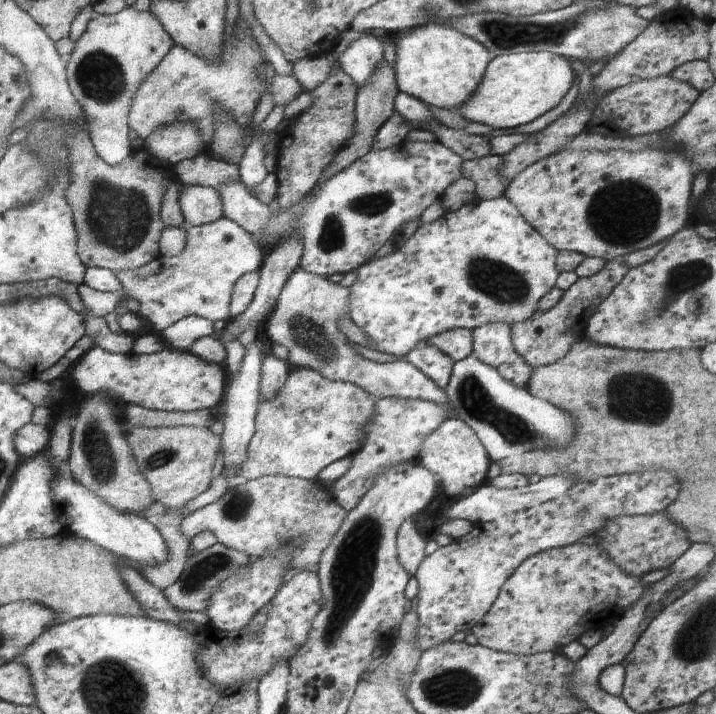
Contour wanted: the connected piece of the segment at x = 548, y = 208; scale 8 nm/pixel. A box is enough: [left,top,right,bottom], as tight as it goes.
[506,148,695,260]

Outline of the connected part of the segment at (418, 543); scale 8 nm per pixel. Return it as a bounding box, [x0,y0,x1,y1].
[396,519,427,576]

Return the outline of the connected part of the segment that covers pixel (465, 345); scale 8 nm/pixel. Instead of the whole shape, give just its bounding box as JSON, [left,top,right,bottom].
[422,329,473,363]

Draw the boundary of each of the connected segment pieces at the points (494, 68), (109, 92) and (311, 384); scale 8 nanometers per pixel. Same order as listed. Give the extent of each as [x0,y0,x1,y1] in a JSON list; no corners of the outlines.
[[458,51,575,129],[66,6,174,165],[242,367,375,481]]

